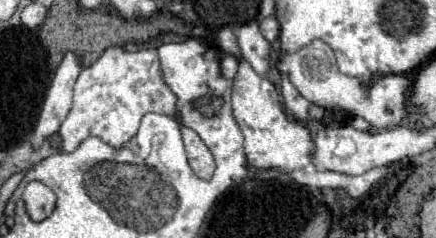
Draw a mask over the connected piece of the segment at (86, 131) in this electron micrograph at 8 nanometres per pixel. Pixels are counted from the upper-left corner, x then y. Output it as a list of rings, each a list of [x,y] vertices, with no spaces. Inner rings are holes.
[[[111,46],[95,64],[83,68],[77,78],[73,108],[59,128],[63,140],[61,148],[63,152],[73,152],[89,136],[97,136],[109,146],[119,148],[137,134],[139,122],[147,112],[177,118],[177,96],[163,84],[157,50],[145,48],[139,52],[125,52],[119,46]]]

